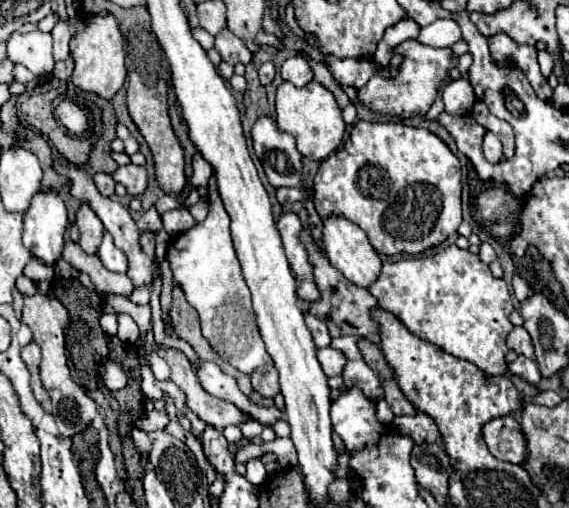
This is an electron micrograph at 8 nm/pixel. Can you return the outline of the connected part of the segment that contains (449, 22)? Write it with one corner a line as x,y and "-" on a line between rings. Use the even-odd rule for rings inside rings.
438,19
420,29
418,41
430,47
450,47
460,41
462,31
454,19

